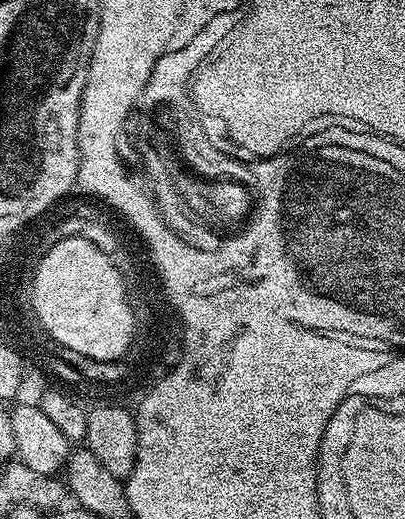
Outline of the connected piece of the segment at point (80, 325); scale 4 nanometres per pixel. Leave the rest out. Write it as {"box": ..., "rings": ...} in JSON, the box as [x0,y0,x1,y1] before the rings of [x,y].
{"box":[31,236,133,362],"rings":[[[68,236],[48,247],[33,271],[31,295],[34,311],[46,333],[66,350],[83,352],[83,356],[91,356],[91,360],[115,362],[113,354],[124,352],[133,327],[133,310],[129,306],[126,285],[126,279],[121,277],[119,268],[104,250],[82,238]]]}

